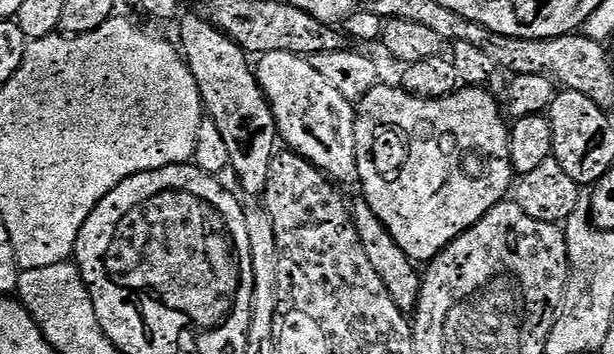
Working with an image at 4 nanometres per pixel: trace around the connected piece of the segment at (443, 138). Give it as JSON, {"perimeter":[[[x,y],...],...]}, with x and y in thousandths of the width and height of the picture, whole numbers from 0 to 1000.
{"perimeter":[[[617,237],[598,271],[591,271],[586,288],[580,291],[578,418],[581,421],[585,528],[588,525],[590,542],[594,545],[590,548],[591,568],[611,599],[611,610],[617,610],[617,621],[630,644],[630,655],[637,655],[637,667],[647,681],[650,701],[656,701],[656,712],[664,729],[671,729],[674,743],[702,743],[720,706],[728,703],[757,650],[764,650],[775,636],[803,582],[824,568],[827,548],[822,545],[827,537],[831,545],[832,528],[837,523],[839,483],[836,455],[829,446],[832,356],[827,342],[822,347],[822,333],[816,325],[808,282],[793,257],[795,251],[790,249],[744,254],[725,274],[730,288],[744,288],[744,299],[738,299],[738,311],[744,311],[744,322],[705,322],[705,333],[692,333],[692,299],[699,299],[699,277],[669,266],[647,237],[643,243]]]}

